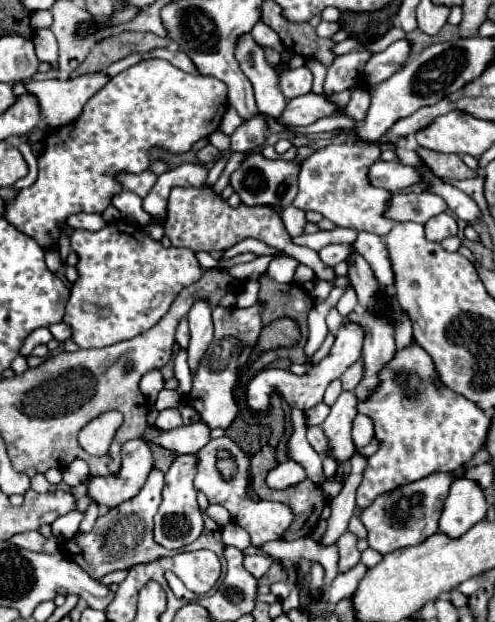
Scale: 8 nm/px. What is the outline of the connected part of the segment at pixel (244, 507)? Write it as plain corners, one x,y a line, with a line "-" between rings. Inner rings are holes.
222,437
222,439
212,439
206,447
202,447
198,453
198,463
196,463
196,477
194,477
194,487
198,491
202,491
210,503
218,503
222,507
228,509
228,513
232,515
232,521
238,523
240,527
244,527
250,537
252,537
252,545
254,547
262,547
266,541
276,541
282,539
282,533
286,531
286,527
292,523
292,511
290,507
282,505
282,503
272,503
272,501
254,501
248,495
248,487
246,483
250,481
250,471
248,471
248,463
250,457
244,455
244,451
240,451
240,447
236,447
236,443
232,443
232,439
-
218,451
228,451
234,457
236,463
236,473
230,479
224,479
222,473
216,467
218,461

